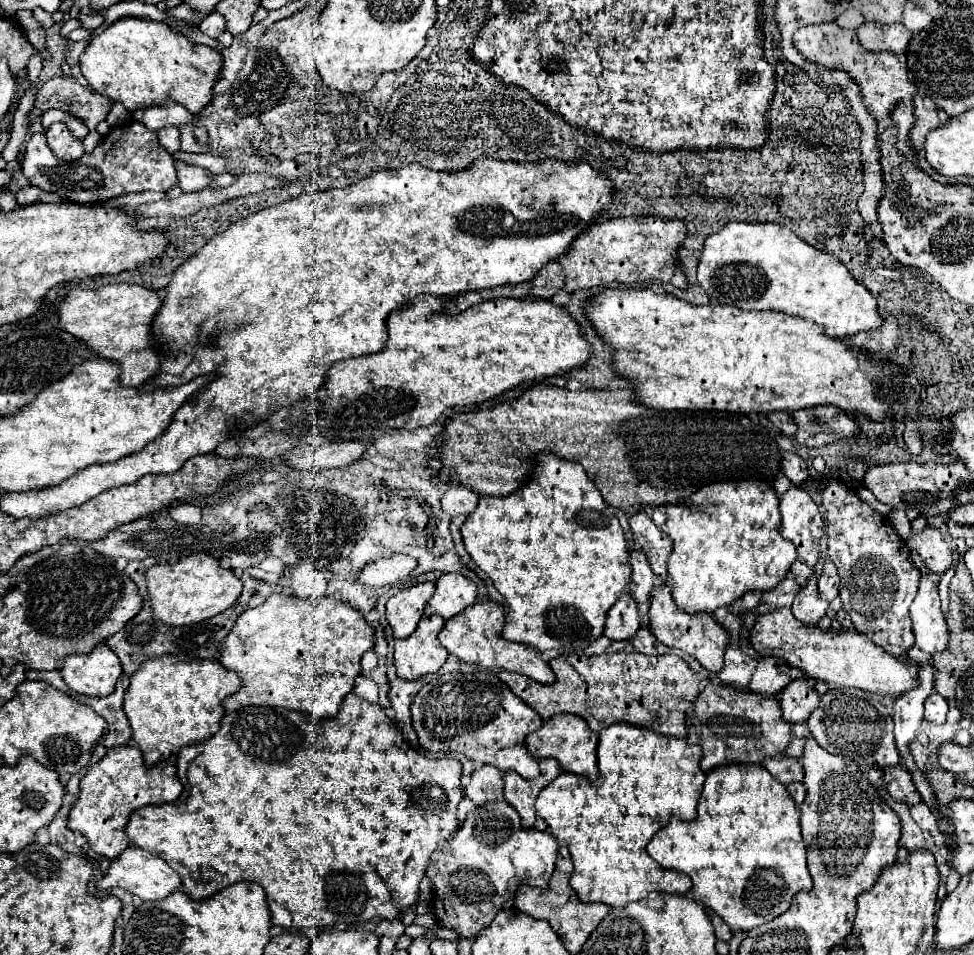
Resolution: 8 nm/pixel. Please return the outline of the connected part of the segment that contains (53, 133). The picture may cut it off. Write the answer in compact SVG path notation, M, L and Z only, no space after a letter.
M53 123L47 129L45 137L47 137L49 149L61 161L75 161L75 159L79 159L85 153L83 143L69 133L69 129L67 129L65 123Z

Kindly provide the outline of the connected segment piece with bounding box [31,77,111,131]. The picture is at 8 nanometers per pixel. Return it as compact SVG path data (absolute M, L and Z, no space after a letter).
M55 77L39 89L35 109L31 111L31 123L37 113L43 113L47 109L63 109L79 117L93 131L101 121L105 121L111 109L111 99L81 87L73 79Z

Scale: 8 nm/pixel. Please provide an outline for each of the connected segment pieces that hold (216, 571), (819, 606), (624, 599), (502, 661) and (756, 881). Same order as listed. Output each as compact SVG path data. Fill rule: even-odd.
M207 553L183 557L173 565L153 565L145 573L145 577L155 619L173 627L201 623L205 619L215 617L217 613L223 613L225 609L235 605L243 589L241 579L237 579L231 569L223 569L221 563Z
M813 573L805 585L801 585L801 591L797 593L791 609L793 609L793 615L797 619L801 619L803 623L811 623L811 625L817 625L817 621L825 615L829 603L823 601L819 597L819 591L817 591L817 575Z
M623 593L617 599L615 607L611 607L611 611L607 613L603 635L609 637L611 641L631 639L639 631L639 627L641 627L639 607L637 607L635 599L629 593Z
M485 601L485 603L471 605L465 611L461 611L461 615L455 615L455 619L449 619L443 631L439 633L439 641L449 653L457 655L465 663L521 673L531 677L537 683L551 685L555 681L555 673L551 671L549 663L541 659L541 653L529 645L519 645L503 639L501 629L503 629L503 607L495 601Z
M723 765L707 773L697 819L669 821L647 845L647 853L663 867L683 871L693 881L693 895L705 907L711 907L731 929L749 931L765 921L785 913L799 891L813 887L805 863L805 845L799 829L799 807L787 793L785 785L771 779L763 767Z

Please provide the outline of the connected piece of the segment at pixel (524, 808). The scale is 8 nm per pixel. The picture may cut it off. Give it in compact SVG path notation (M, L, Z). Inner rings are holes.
M507 771L503 775L503 793L505 793L505 801L517 809L519 817L521 817L521 825L525 829L531 829L537 815L535 815L535 799L541 793L541 789L549 783L545 775L541 775L539 779L523 779L521 775L517 775L515 771Z

